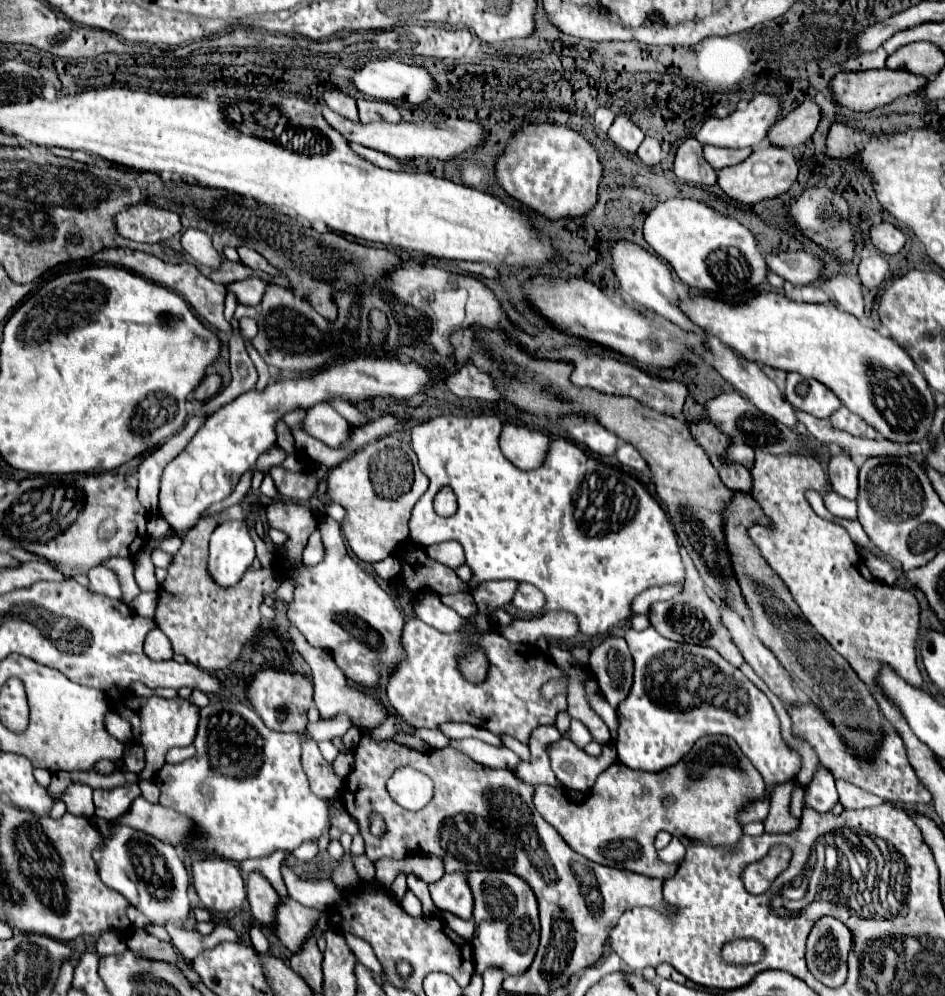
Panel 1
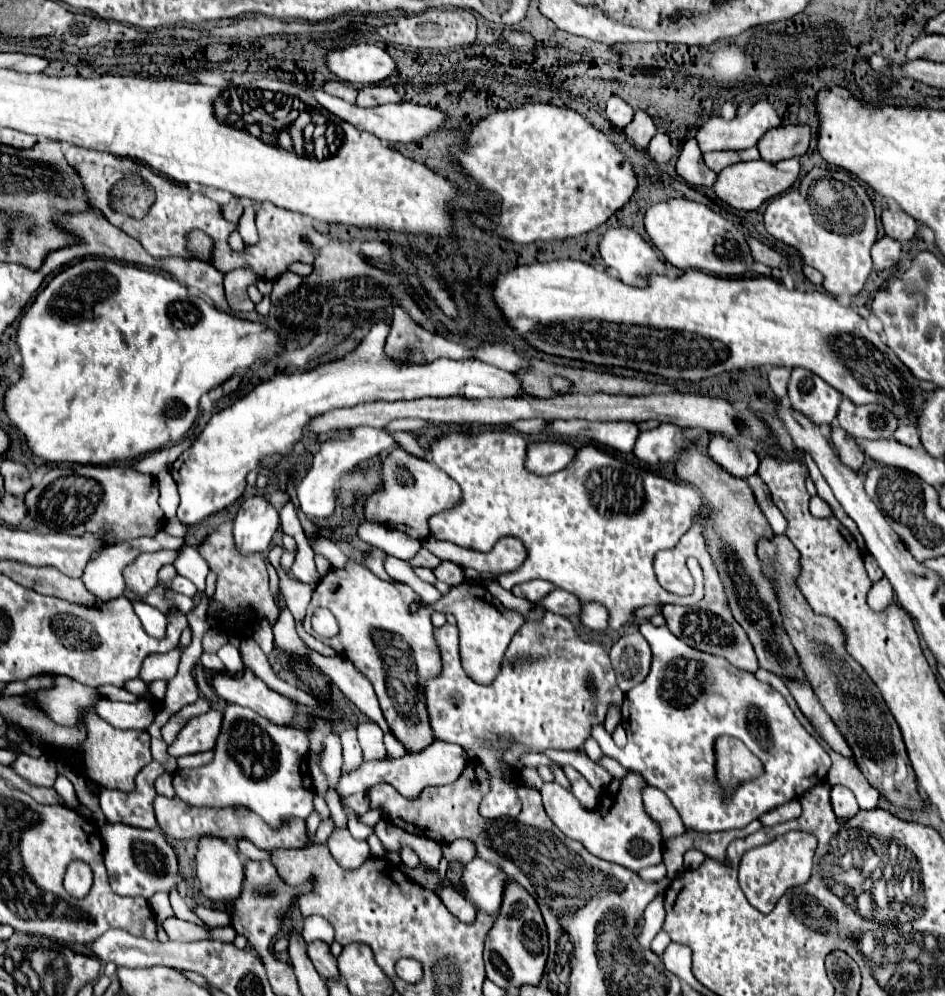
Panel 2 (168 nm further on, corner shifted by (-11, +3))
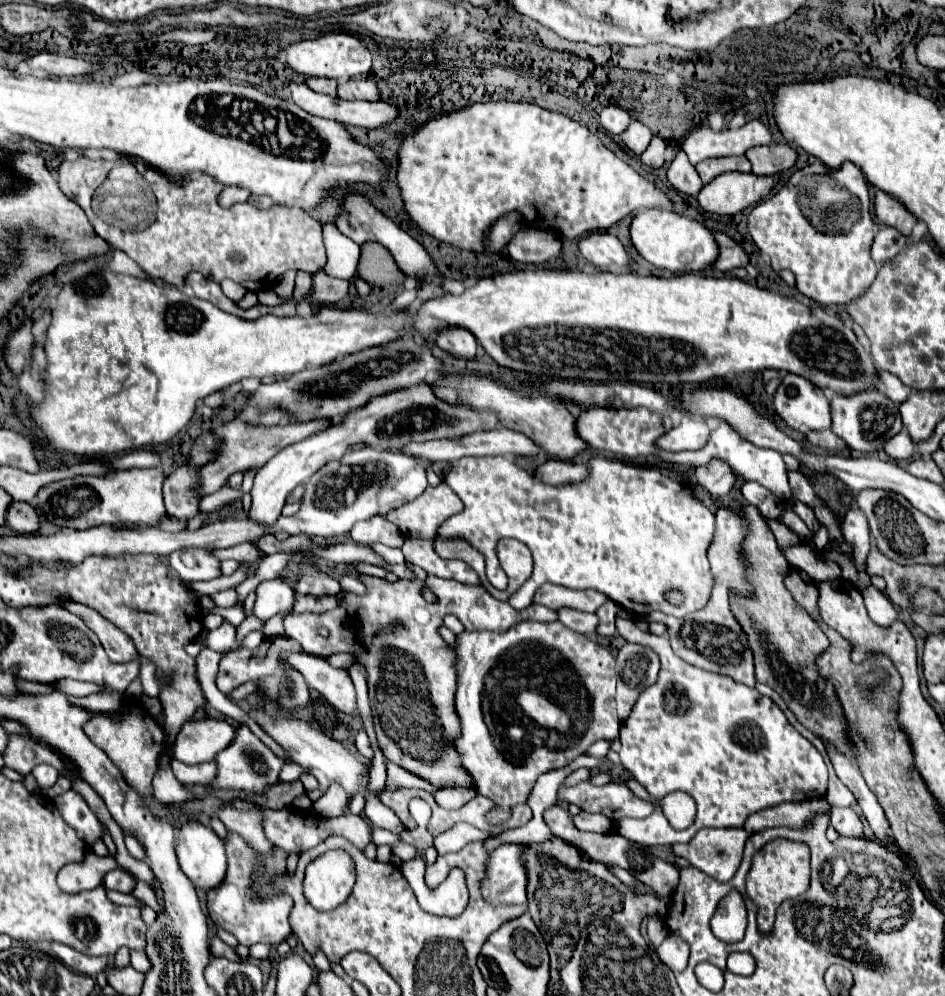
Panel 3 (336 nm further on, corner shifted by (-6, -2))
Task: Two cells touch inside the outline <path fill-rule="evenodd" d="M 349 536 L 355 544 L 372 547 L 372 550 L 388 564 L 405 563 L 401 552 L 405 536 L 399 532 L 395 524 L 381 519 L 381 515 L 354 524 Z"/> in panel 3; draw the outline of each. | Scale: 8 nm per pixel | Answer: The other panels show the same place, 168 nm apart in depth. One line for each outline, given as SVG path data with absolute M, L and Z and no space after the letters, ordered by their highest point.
M381 515L354 524L349 536L355 544L367 547L374 543L382 543L389 548L401 549L405 541L405 536L399 532L395 524L381 519Z
M374 543L371 547L372 550L380 555L380 557L384 559L384 562L387 562L388 564L396 565L405 563L404 555L399 548L389 548L382 543Z

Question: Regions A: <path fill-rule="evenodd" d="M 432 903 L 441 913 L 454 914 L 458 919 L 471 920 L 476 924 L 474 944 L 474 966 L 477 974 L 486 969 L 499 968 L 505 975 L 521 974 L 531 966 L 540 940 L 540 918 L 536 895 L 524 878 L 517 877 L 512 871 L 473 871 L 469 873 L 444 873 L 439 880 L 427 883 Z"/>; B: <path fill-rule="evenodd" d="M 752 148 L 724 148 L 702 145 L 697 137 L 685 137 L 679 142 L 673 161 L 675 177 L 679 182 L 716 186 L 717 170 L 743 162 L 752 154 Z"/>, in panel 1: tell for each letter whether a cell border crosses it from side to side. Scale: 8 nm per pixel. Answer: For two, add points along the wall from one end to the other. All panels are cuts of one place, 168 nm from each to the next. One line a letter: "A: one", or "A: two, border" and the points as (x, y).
A: two, border (466, 873), (465, 878), (472, 896), (473, 918)
B: two, border (703, 145), (703, 157), (716, 171)

